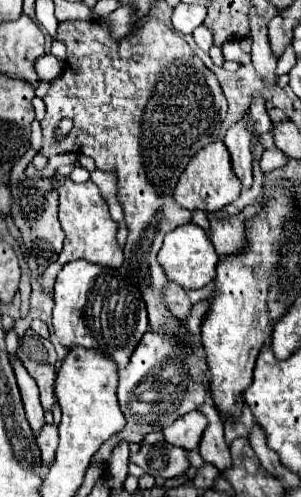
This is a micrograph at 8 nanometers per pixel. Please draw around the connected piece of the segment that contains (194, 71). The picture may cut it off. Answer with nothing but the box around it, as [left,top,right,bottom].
[41,17,227,349]

